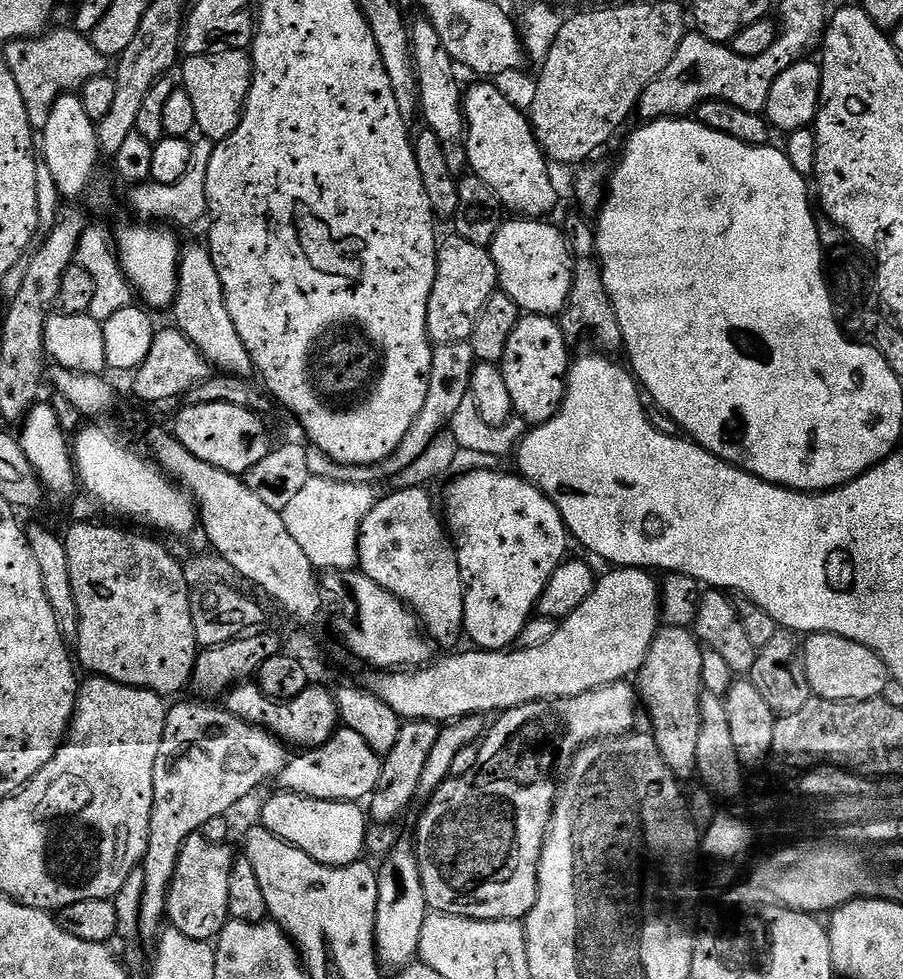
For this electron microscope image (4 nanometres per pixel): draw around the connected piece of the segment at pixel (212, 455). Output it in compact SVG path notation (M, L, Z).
M226 402L185 403L183 407L170 427L171 435L182 446L186 446L194 458L218 470L243 477L274 448L274 442L268 437L268 428L264 425L265 417L253 409L230 406Z

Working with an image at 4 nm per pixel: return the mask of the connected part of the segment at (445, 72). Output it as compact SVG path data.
M418 18L409 29L413 64L416 72L417 105L424 124L436 134L442 145L446 165L454 176L463 173L468 165L467 124L463 108L463 89L456 78L456 64L442 45L442 38L430 21Z

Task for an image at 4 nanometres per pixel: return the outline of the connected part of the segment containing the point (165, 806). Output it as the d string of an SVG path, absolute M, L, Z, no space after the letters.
M173 703L168 710L166 730L162 734L162 747L158 750L158 762L154 762L154 810L150 814L150 838L144 855L145 892L141 898L140 935L159 937L168 910L168 891L182 854L186 838L197 835L211 820L224 816L235 804L240 804L259 784L277 777L289 762L290 752L277 736L259 728L257 724L247 724L242 718L225 712L223 707L211 708L211 703Z

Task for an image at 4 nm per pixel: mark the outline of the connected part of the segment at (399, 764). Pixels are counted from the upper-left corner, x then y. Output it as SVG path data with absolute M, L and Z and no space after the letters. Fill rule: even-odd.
M404 720L401 723L398 742L394 742L394 750L383 753L378 786L366 804L367 815L375 823L377 820L380 824L388 824L398 819L411 806L412 799L420 796L422 769L430 758L430 750L434 750L434 742L438 742L440 730L441 725L434 720Z

